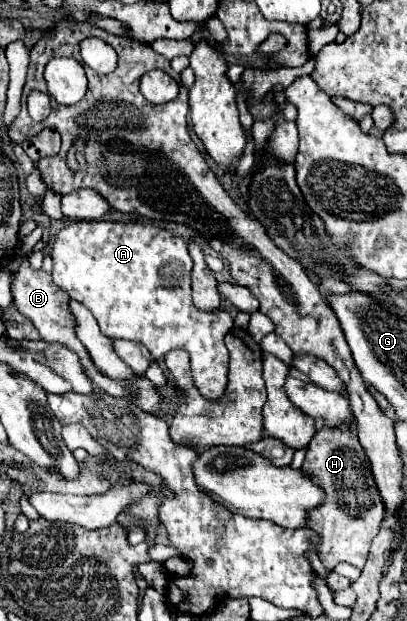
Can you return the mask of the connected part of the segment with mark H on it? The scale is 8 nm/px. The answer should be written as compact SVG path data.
M323 428L317 431L306 449L303 467L327 493L325 503L309 511L307 519L307 525L323 539L319 559L327 569L333 569L341 561L363 567L367 561L371 539L377 535L383 521L385 507L377 487L373 485L369 461L363 447L359 445L357 435L337 429Z

